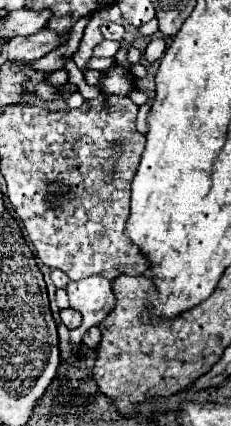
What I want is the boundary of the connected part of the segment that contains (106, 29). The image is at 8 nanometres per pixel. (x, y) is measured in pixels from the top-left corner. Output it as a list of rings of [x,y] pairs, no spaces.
[[[108,22],[108,26],[100,26],[100,32],[106,40],[116,40],[116,42],[120,42],[124,36],[124,28],[114,22]]]

